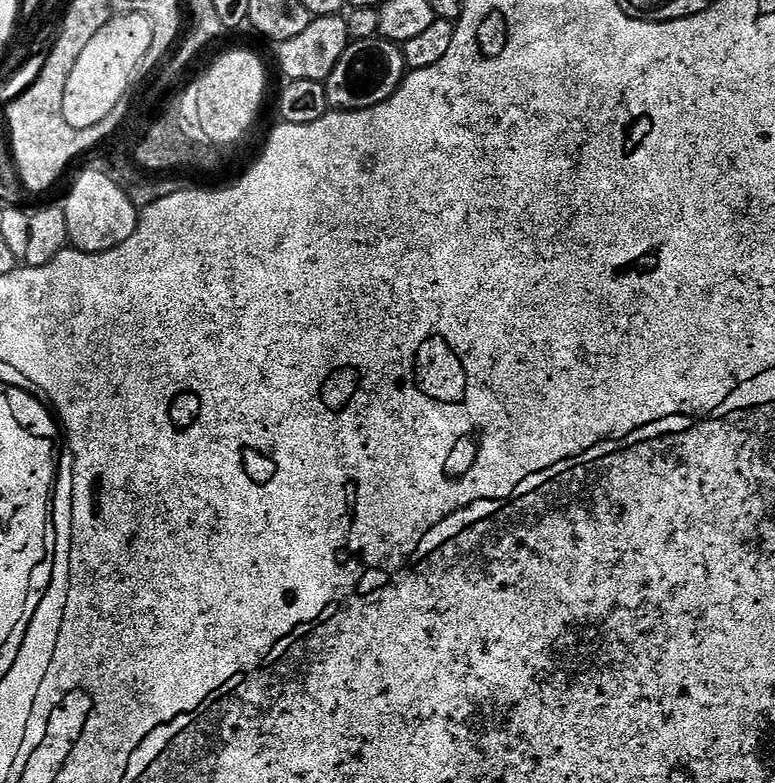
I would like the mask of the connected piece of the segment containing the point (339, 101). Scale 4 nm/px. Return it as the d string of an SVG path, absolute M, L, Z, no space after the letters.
M383 38L353 40L342 58L338 58L338 66L334 66L328 75L328 103L341 112L361 112L373 108L394 95L405 75L406 65L401 45Z

